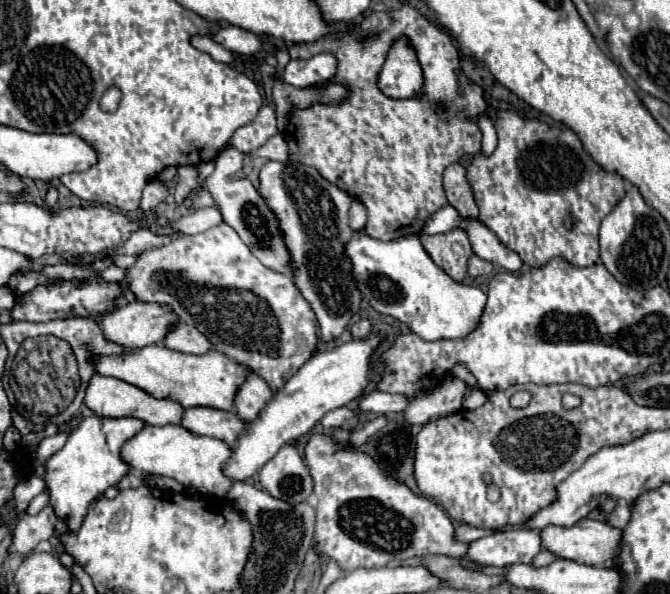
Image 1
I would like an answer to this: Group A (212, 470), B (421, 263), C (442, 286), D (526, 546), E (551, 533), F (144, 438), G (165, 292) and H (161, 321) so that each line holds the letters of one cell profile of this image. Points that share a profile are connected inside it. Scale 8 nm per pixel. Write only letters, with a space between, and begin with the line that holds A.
A F
B C
D
E
G
H

